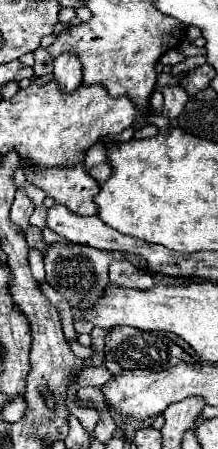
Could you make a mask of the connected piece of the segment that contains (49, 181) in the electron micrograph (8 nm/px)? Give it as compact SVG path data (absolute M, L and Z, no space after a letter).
M21 160L21 168L27 182L45 190L45 194L55 198L57 204L67 206L79 216L97 214L97 204L93 202L93 196L95 192L99 192L99 184L85 172L83 164L35 172L35 168L31 168L31 160Z

